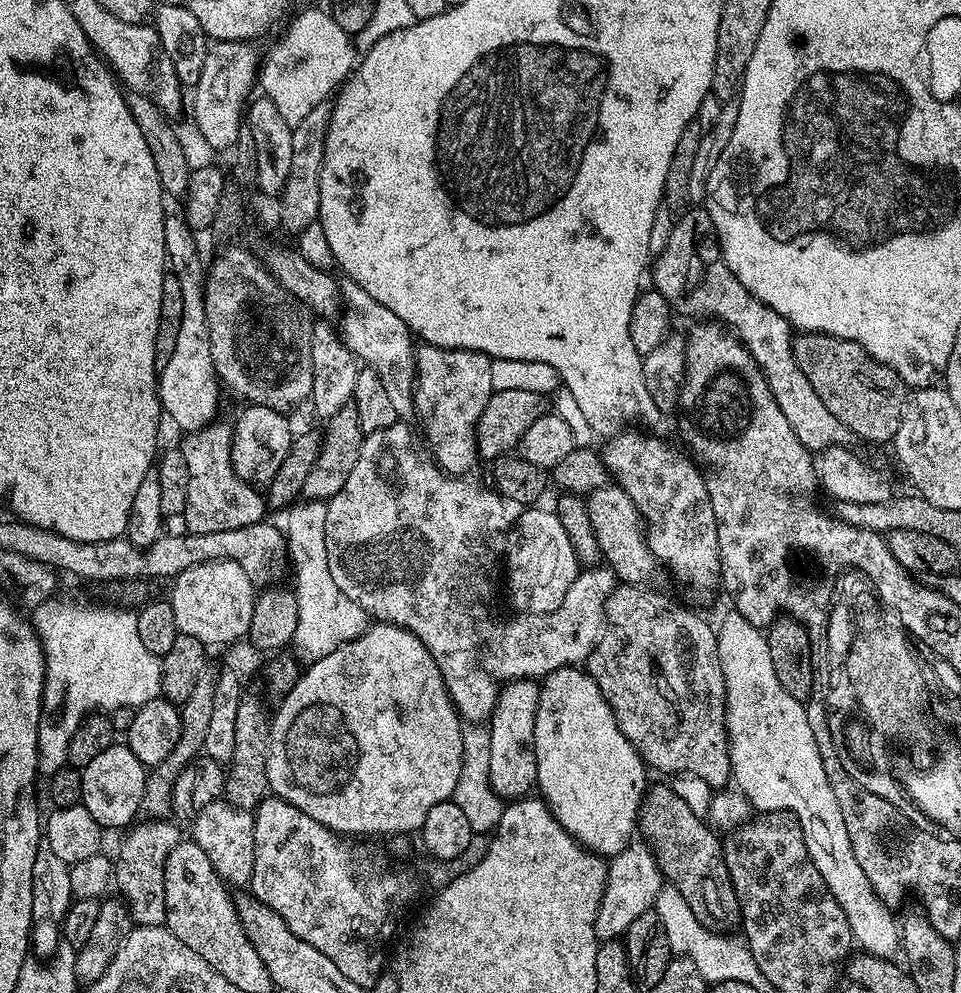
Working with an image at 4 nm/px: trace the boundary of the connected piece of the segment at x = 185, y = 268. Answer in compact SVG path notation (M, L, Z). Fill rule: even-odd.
M172 214L164 217L164 254L171 275L178 278L182 285L182 323L178 325L178 339L174 345L174 354L170 354L170 362L158 372L160 390L160 407L163 415L168 416L181 428L181 433L197 432L202 426L213 423L217 419L216 411L220 408L220 377L214 370L214 362L210 354L210 326L206 322L206 306L204 305L204 282L206 279L206 260L200 257L200 248L196 245L197 233L192 231L183 215Z

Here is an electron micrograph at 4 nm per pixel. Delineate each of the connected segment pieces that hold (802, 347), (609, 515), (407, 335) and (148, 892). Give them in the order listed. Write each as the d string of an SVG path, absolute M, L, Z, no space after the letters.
M800 332L793 339L792 353L802 374L806 374L806 382L810 382L826 409L834 414L842 426L848 428L853 437L861 436L862 439L873 440L876 444L884 444L887 440L888 443L895 441L906 399L906 383L899 373L875 360L856 340L843 340L824 332Z
M607 482L586 496L590 526L598 538L600 555L611 568L617 581L625 584L647 585L658 569L658 561L648 545L645 525L640 511L634 506L630 494L615 482Z
M345 279L340 284L340 295L342 297L342 317L344 316L344 328L342 335L348 349L356 355L357 361L363 362L372 368L380 376L380 382L392 388L400 384L400 392L408 392L408 387L416 382L416 359L414 353L413 333L394 314L394 310L386 310L382 302L370 298L362 286Z
M148 818L145 824L137 823L121 842L120 853L114 856L115 887L120 887L119 895L128 905L131 923L141 928L159 928L166 918L166 858L182 839L182 833L170 821Z

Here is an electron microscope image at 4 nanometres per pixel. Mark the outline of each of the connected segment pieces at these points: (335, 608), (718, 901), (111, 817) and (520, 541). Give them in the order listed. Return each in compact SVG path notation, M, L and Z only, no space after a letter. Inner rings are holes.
M305 499L287 509L288 555L294 561L294 576L297 597L298 622L292 638L297 661L311 662L321 660L326 654L338 650L346 642L358 638L370 627L370 617L358 602L346 598L342 590L338 590L333 575L330 574L328 555L326 554L326 510L327 503L323 500Z
M653 783L645 791L644 802L640 805L639 835L645 836L641 837L647 841L652 853L655 854L661 877L679 890L698 919L713 930L723 929L723 924L728 924L732 919L740 916L740 903L736 897L734 882L730 878L730 870L726 870L724 861L725 845L696 817L697 809L693 805L682 802L682 798L678 798L678 794L674 794L674 790L667 783L655 784Z
M113 742L83 768L80 777L82 778L80 803L86 810L90 810L90 818L94 818L94 822L98 822L101 829L124 827L127 829L137 819L135 816L141 815L140 803L148 781L148 772L145 764L134 756L127 743Z
M525 507L521 511L524 513L515 517L508 534L510 547L506 552L506 580L508 576L508 596L517 613L558 610L578 571L574 546L562 522L555 511L548 509L547 512L540 507Z

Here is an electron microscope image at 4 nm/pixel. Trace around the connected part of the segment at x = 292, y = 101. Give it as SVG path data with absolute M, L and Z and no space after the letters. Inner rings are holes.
M312 8L281 34L280 41L265 56L263 53L258 84L264 87L263 95L278 106L278 114L286 121L295 122L306 118L314 106L325 103L352 75L357 64L358 53L350 33L334 22L331 11Z

